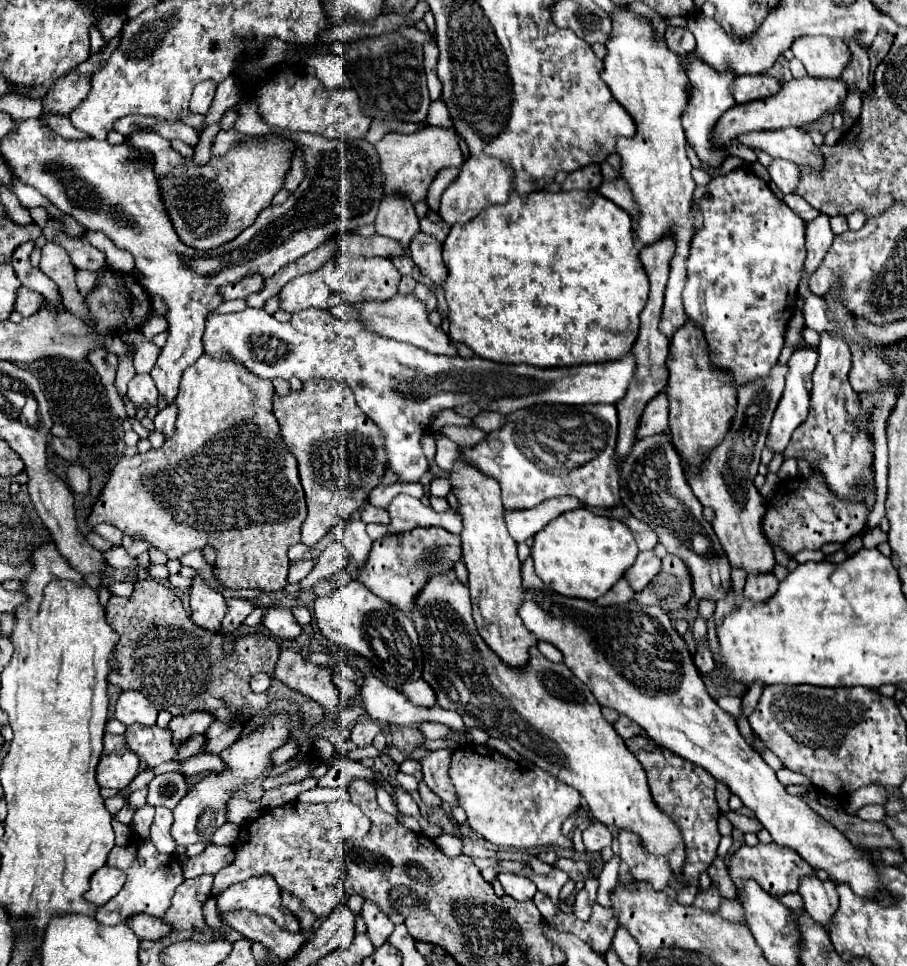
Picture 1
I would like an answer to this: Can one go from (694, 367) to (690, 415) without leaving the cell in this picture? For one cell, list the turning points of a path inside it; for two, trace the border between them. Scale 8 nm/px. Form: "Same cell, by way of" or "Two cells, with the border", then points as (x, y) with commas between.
Same cell, by way of (687, 392)

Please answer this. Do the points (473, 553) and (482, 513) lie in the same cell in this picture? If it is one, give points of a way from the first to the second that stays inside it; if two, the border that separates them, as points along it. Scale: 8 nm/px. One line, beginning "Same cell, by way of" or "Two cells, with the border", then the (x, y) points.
Same cell, by way of (478, 522)

